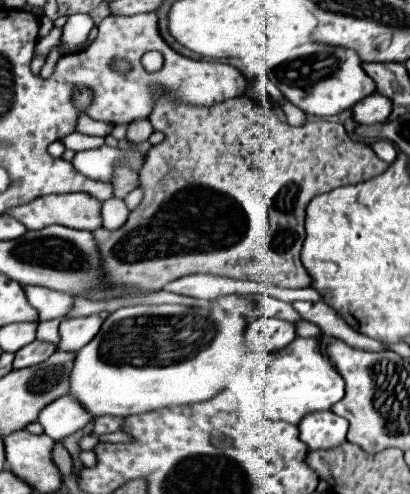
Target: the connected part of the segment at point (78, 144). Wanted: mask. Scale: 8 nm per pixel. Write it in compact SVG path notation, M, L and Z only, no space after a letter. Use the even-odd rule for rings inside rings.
M73 132L65 138L61 138L61 142L65 144L65 148L71 148L75 152L79 150L87 150L87 148L97 148L103 144L103 138L95 138L95 136L85 136L81 132Z

